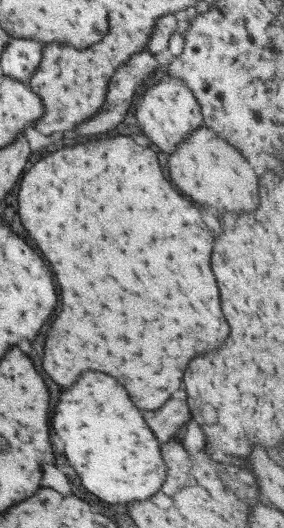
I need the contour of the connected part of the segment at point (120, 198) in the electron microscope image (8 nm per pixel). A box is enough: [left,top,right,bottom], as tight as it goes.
[17,136,229,410]

